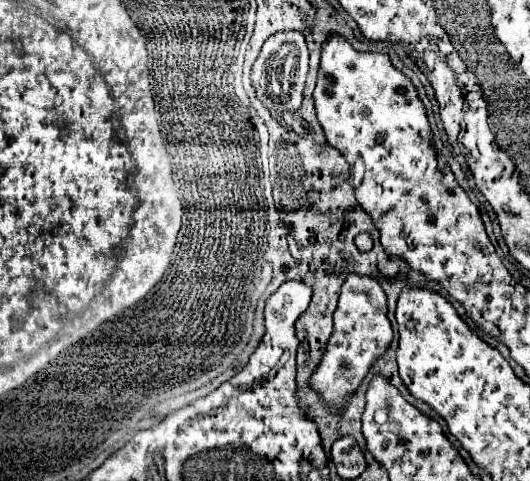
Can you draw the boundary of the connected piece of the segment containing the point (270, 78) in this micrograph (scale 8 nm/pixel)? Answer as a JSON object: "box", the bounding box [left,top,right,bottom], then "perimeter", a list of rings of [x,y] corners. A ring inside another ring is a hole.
{"box":[252,31,308,111],"perimeter":[[[300,31],[274,33],[272,37],[266,39],[252,67],[252,85],[258,99],[270,105],[274,111],[296,111],[302,105],[306,71],[308,71],[308,49],[304,43],[304,35]],[[270,95],[272,95],[272,103],[270,103]]]}

